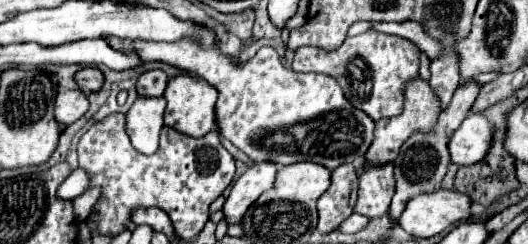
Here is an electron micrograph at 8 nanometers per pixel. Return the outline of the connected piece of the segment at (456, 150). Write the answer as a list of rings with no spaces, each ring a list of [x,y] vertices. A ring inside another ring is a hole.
[[[470,113],[450,139],[452,163],[466,167],[484,161],[494,139],[494,125],[480,113]]]

